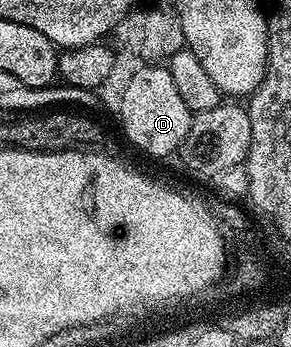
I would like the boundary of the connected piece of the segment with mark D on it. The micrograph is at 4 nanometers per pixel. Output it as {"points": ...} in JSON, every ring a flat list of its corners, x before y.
{"points":[[145,63,129,77,121,93,121,129,125,137,141,153,149,157,169,157,180,150,193,122,194,113,183,103,175,79,161,63]]}

